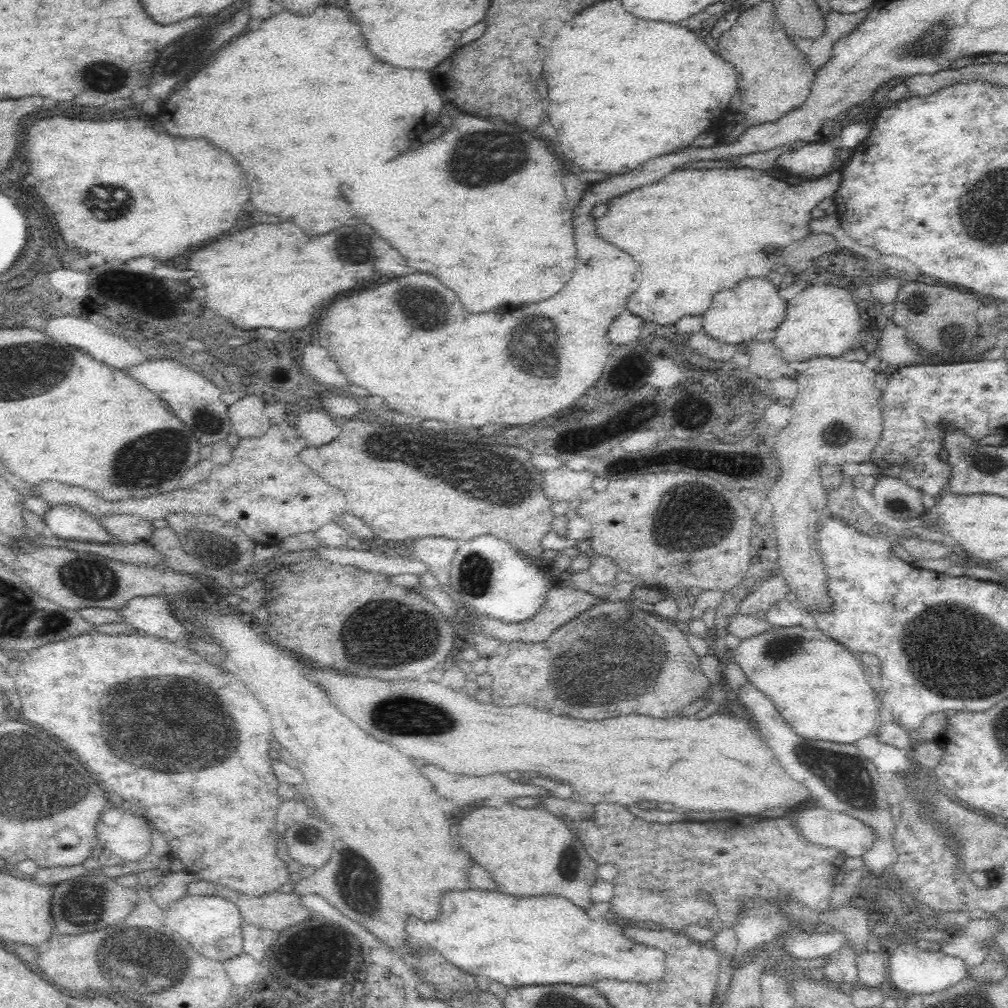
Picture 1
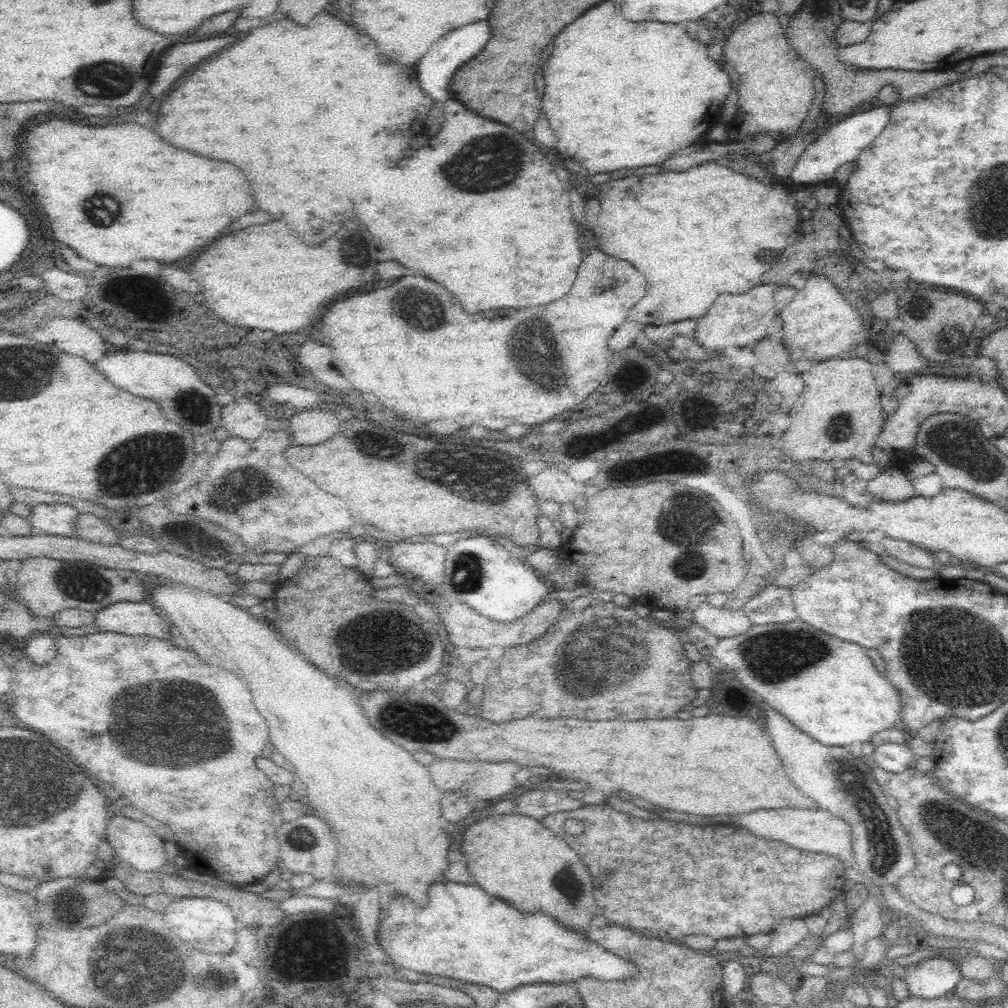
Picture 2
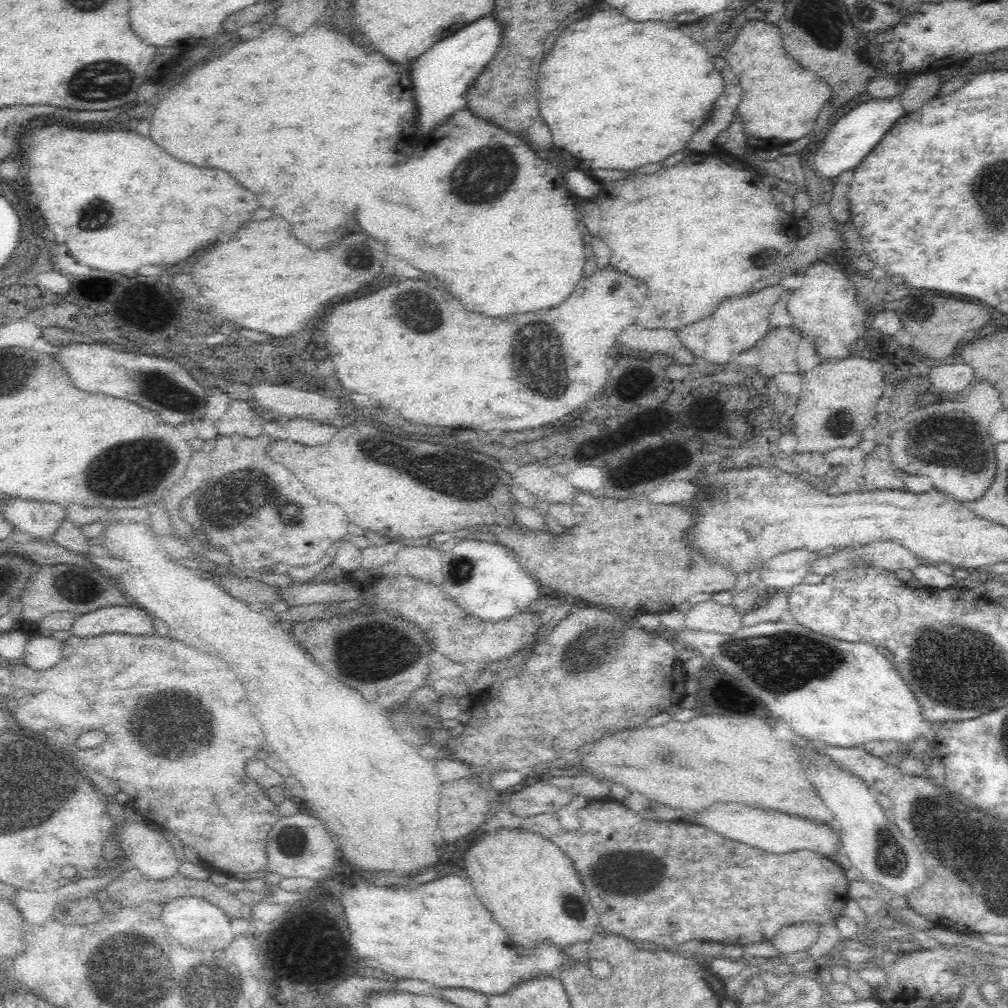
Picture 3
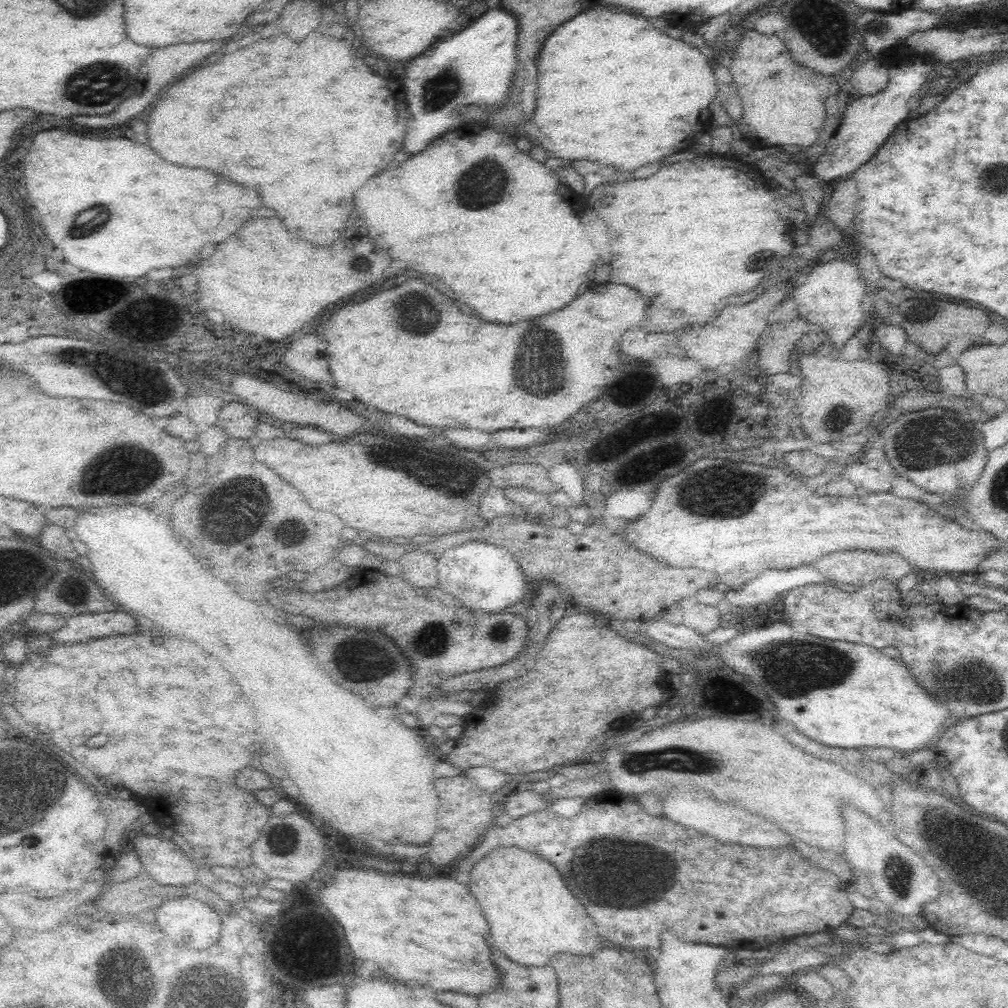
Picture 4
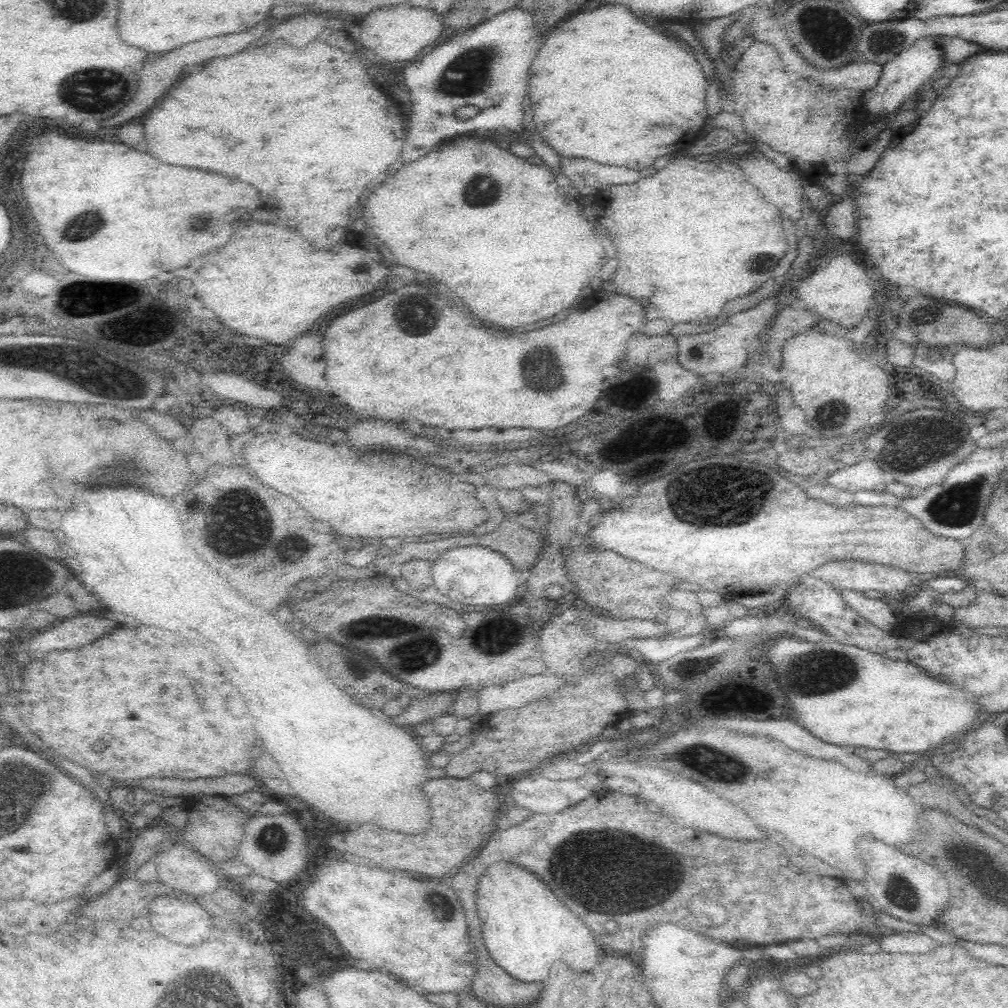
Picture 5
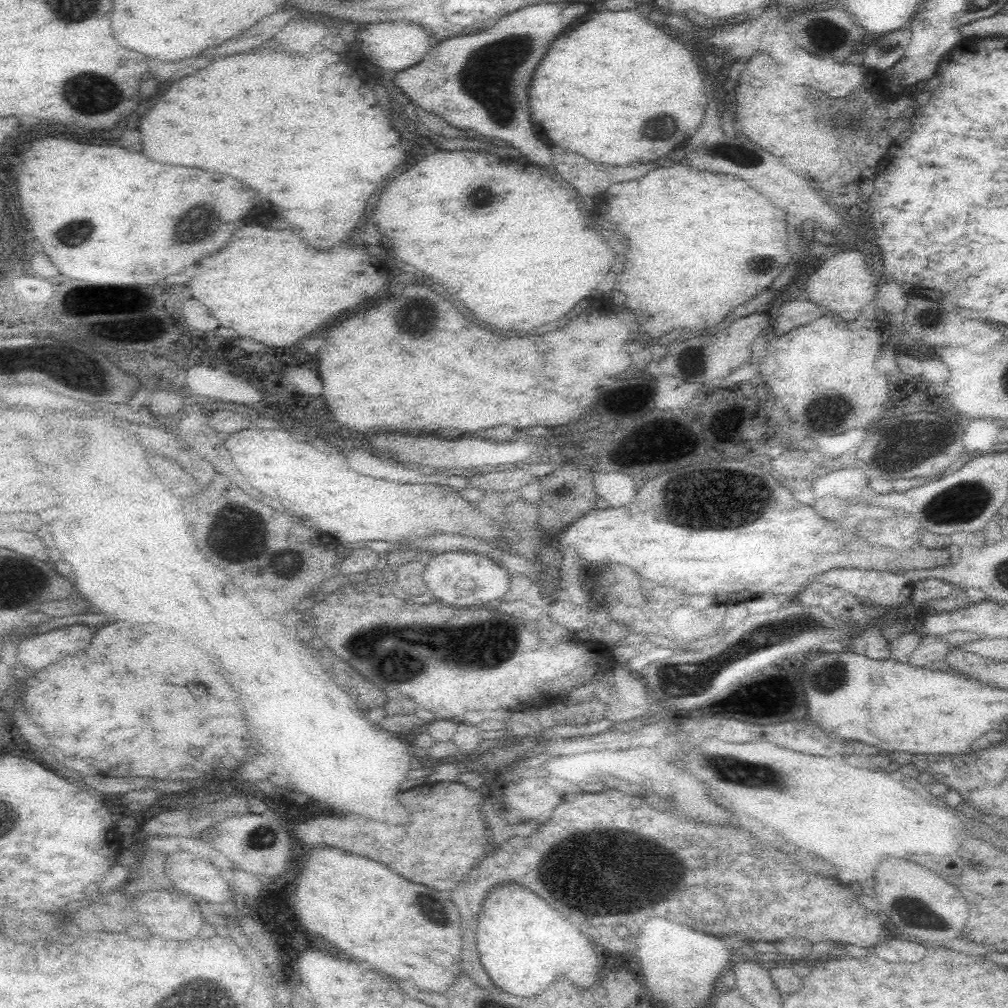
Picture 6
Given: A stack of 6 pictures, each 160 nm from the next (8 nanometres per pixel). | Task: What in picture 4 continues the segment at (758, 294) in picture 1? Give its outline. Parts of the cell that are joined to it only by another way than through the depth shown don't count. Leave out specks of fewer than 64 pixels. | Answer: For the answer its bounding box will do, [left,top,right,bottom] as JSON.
[674,282,786,370]

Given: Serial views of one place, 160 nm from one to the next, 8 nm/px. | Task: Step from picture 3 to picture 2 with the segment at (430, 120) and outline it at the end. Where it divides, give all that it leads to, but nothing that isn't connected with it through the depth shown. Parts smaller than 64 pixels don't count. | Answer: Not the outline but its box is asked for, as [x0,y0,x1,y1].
[414,20,490,106]

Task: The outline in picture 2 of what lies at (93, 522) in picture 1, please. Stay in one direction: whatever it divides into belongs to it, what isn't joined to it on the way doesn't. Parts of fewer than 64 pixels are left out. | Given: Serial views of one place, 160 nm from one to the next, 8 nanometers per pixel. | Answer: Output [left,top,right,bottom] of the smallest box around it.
[26,503,80,537]

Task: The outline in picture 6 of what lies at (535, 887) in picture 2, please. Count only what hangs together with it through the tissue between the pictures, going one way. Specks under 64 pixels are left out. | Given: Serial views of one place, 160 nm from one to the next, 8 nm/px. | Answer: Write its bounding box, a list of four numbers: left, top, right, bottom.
[478,884,598,997]

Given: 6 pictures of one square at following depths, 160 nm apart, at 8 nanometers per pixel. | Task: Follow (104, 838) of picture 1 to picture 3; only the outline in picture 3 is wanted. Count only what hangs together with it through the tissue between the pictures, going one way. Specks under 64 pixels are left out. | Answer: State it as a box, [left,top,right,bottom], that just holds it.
[114,822,184,880]

